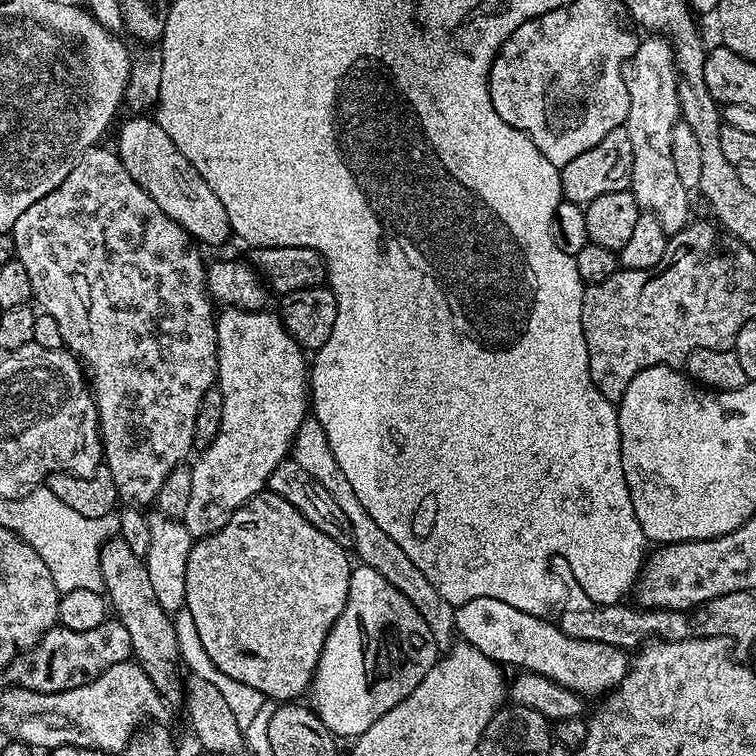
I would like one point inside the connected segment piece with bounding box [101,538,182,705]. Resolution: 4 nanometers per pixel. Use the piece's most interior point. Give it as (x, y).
(129, 592)

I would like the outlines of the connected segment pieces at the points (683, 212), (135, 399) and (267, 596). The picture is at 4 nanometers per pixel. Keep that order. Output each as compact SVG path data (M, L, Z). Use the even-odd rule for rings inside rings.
M645 35L637 43L636 53L624 69L624 81L630 94L626 127L630 134L630 146L634 146L630 191L635 194L643 211L652 212L658 222L662 222L664 230L669 234L680 232L690 223L690 189L682 186L682 178L678 178L678 170L674 170L672 131L676 124L681 123L681 119L672 43L663 36Z
M104 147L88 148L86 154L78 158L74 170L66 174L66 182L62 182L58 190L50 190L46 198L34 202L30 210L24 211L19 216L18 222L14 222L10 235L16 247L15 259L20 260L30 274L32 300L38 305L40 312L50 314L50 318L58 322L64 348L71 352L86 369L86 376L90 381L92 394L96 398L96 409L100 419L100 441L104 447L103 463L114 478L117 497L128 506L145 506L144 504L151 505L155 501L169 474L187 461L184 459L187 458L188 451L193 451L196 443L194 426L198 418L198 410L202 406L202 398L210 389L217 387L217 313L212 312L214 301L208 294L208 273L206 260L200 257L201 245L193 240L185 228L178 226L174 218L164 213L162 206L158 206L158 202L154 202L154 198L150 198L150 194L146 194L146 190L142 190L142 186L138 186L138 182L130 178L130 174L126 174L126 166L122 166L120 157L115 151L111 147Z
M267 490L260 492L248 503L233 512L226 526L219 528L217 532L211 532L209 536L201 536L193 543L190 550L190 558L186 558L186 594L184 607L188 608L191 617L194 618L195 627L199 637L206 648L208 655L219 671L227 677L234 678L235 682L244 682L254 689L260 690L265 698L279 702L296 702L300 695L307 693L312 687L312 675L316 672L318 658L322 654L322 646L342 610L346 606L346 594L350 590L350 574L354 567L350 559L349 549L343 548L334 538L322 534L318 526L314 526L290 502L286 502L280 496Z

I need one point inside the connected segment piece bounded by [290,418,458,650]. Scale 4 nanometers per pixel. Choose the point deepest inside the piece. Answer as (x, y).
(374, 548)

